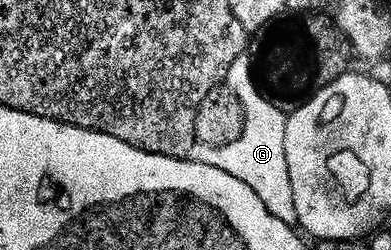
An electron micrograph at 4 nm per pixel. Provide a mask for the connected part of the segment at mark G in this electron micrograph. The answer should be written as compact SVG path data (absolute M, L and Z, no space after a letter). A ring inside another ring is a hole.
M243 54L230 68L226 86L236 93L244 107L244 134L229 146L207 146L200 144L197 159L202 165L217 167L233 179L241 179L265 203L265 207L286 225L298 226L297 207L293 203L293 183L289 179L289 163L285 163L285 127L288 114L282 113L259 91L254 72L254 61L250 54Z

